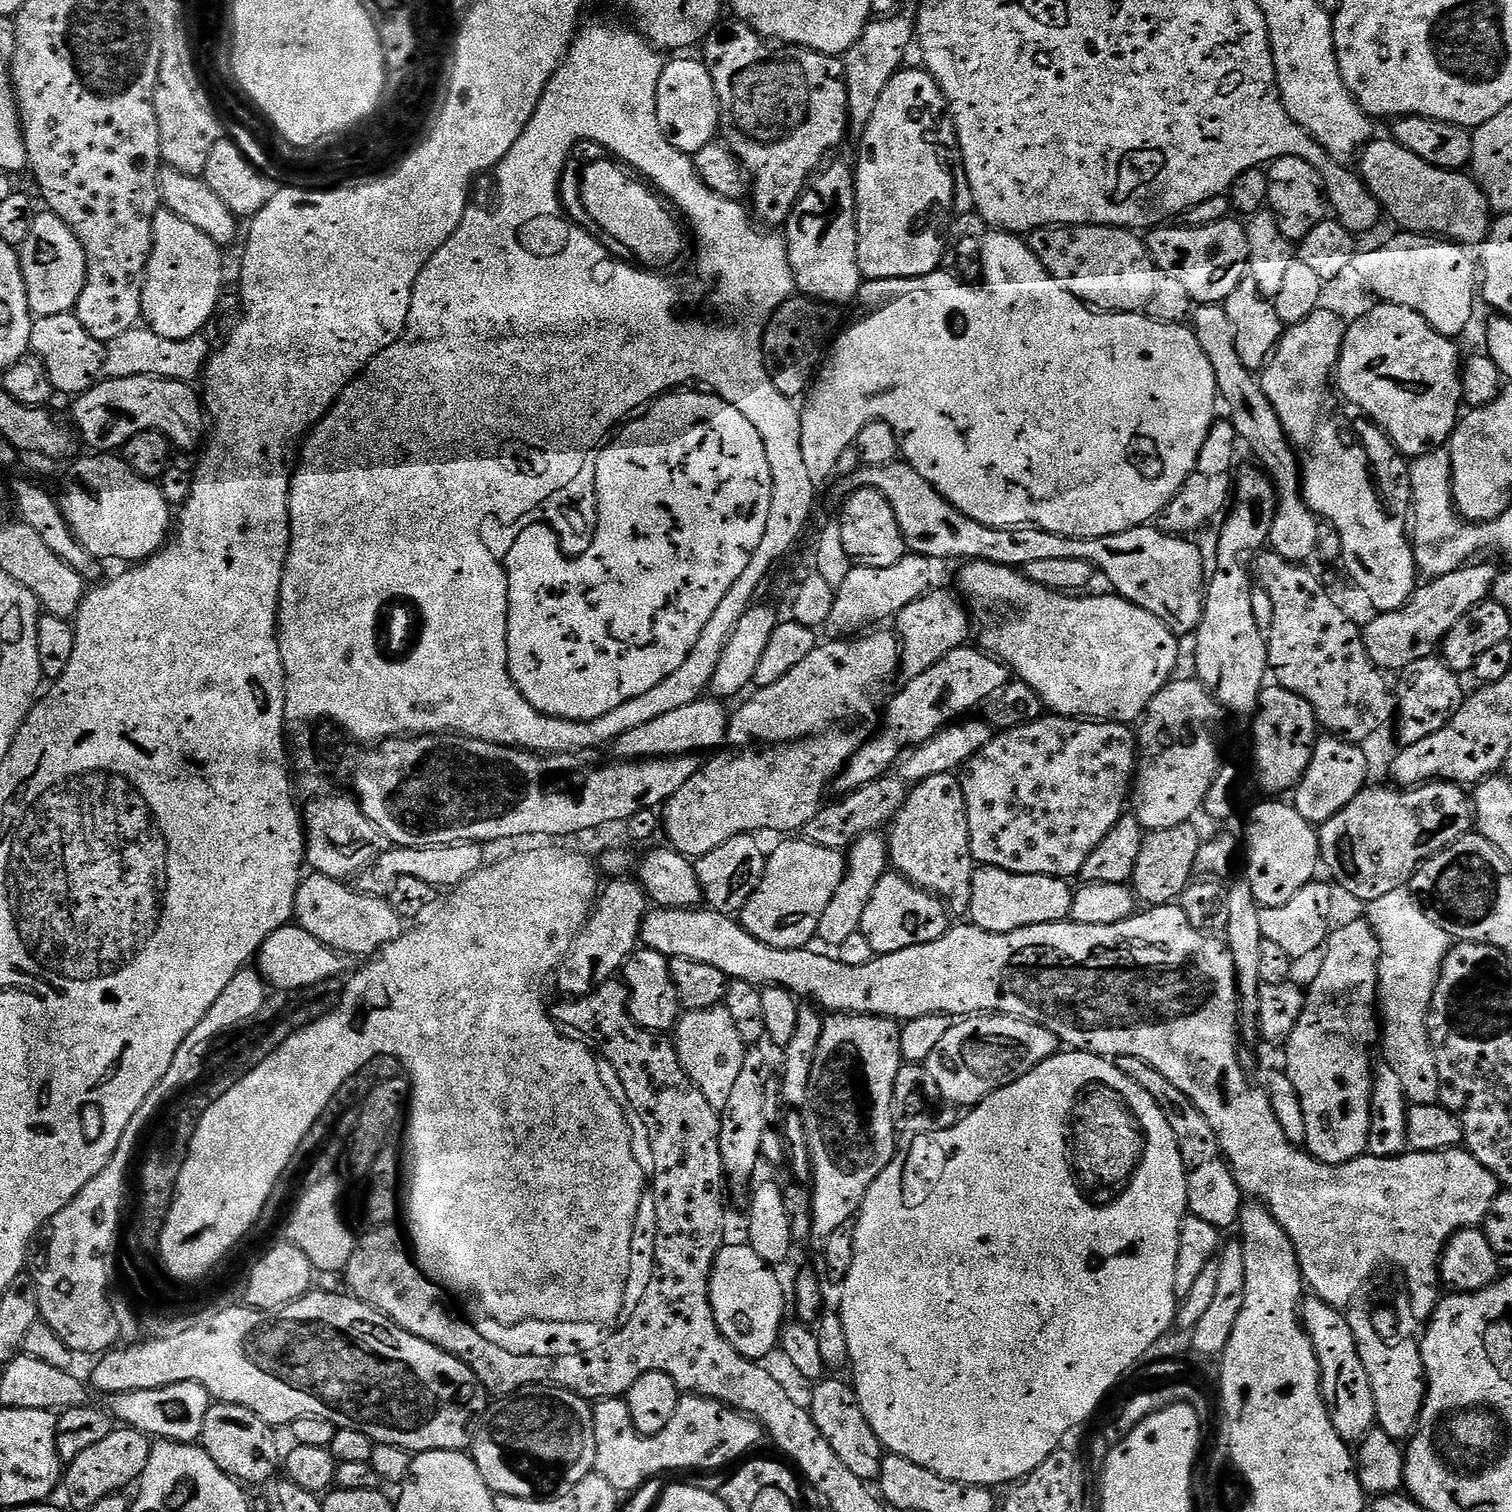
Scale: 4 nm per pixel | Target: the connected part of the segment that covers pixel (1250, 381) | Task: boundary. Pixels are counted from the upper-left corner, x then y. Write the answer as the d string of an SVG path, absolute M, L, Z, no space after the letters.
M1218 304L1199 305L1190 317L1190 324L1198 338L1198 346L1202 346L1206 358L1210 358L1210 366L1214 370L1219 399L1222 401L1223 407L1224 404L1228 407L1229 413L1227 412L1227 415L1232 421L1237 437L1243 443L1244 440L1248 443L1249 450L1256 455L1257 461L1255 460L1255 463L1270 477L1272 485L1276 488L1276 517L1274 518L1274 526L1270 530L1270 538L1268 539L1271 551L1278 553L1281 558L1289 560L1290 563L1295 565L1299 565L1301 562L1308 562L1304 560L1317 555L1320 546L1320 529L1322 524L1316 513L1308 507L1307 501L1304 500L1302 491L1302 460L1298 455L1297 449L1292 447L1288 435L1284 432L1282 418L1278 418L1270 398L1266 398L1266 390L1261 386L1257 373L1250 371L1249 368L1242 364L1242 358L1238 358L1234 322L1230 322L1230 314L1226 314L1224 307Z

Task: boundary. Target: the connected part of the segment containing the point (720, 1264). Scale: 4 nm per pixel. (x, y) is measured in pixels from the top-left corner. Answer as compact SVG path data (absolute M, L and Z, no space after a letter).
M746 1242L725 1243L712 1267L710 1302L714 1318L722 1333L747 1360L763 1361L778 1348L784 1317L784 1288L776 1277L777 1269L769 1266Z

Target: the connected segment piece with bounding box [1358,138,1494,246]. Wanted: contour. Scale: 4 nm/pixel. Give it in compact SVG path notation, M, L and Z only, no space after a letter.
M1391 138L1373 139L1359 153L1358 175L1374 194L1381 209L1390 215L1391 223L1405 232L1431 234L1463 246L1483 245L1494 219L1487 196L1471 175L1444 172L1422 162Z

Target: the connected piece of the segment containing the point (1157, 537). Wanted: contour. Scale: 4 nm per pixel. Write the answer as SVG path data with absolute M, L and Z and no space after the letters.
M893 462L882 466L857 467L857 472L852 472L840 485L836 492L840 498L847 497L848 493L858 488L869 488L878 490L886 502L890 502L890 510L894 510L894 518L898 518L898 526L902 530L905 549L909 553L927 556L930 560L942 559L951 562L971 562L974 560L985 560L998 566L1006 566L1021 570L1030 562L1048 561L1057 558L1072 558L1088 562L1096 569L1101 577L1112 583L1111 591L1131 604L1137 604L1142 610L1154 614L1169 628L1177 638L1191 637L1196 627L1202 622L1204 613L1204 594L1206 591L1206 572L1204 576L1204 564L1200 561L1200 548L1191 544L1191 539L1180 534L1169 534L1156 526L1145 526L1143 528L1131 528L1122 534L1110 534L1106 538L1074 538L1054 534L1045 528L1037 528L1035 524L1022 524L1018 528L991 528L984 526L982 522L976 522L962 510L958 510L941 492L918 470L914 470L906 462Z

